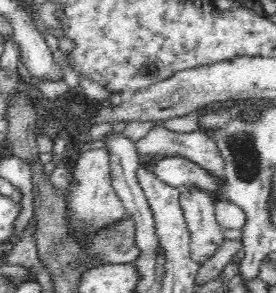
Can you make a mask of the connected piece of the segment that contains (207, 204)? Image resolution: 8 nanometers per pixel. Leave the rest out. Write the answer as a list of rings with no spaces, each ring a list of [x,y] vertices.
[[[181,186],[181,190],[180,204],[191,232],[190,257],[203,265],[226,240],[224,230],[216,220],[216,198],[207,191],[199,190],[199,186]]]

